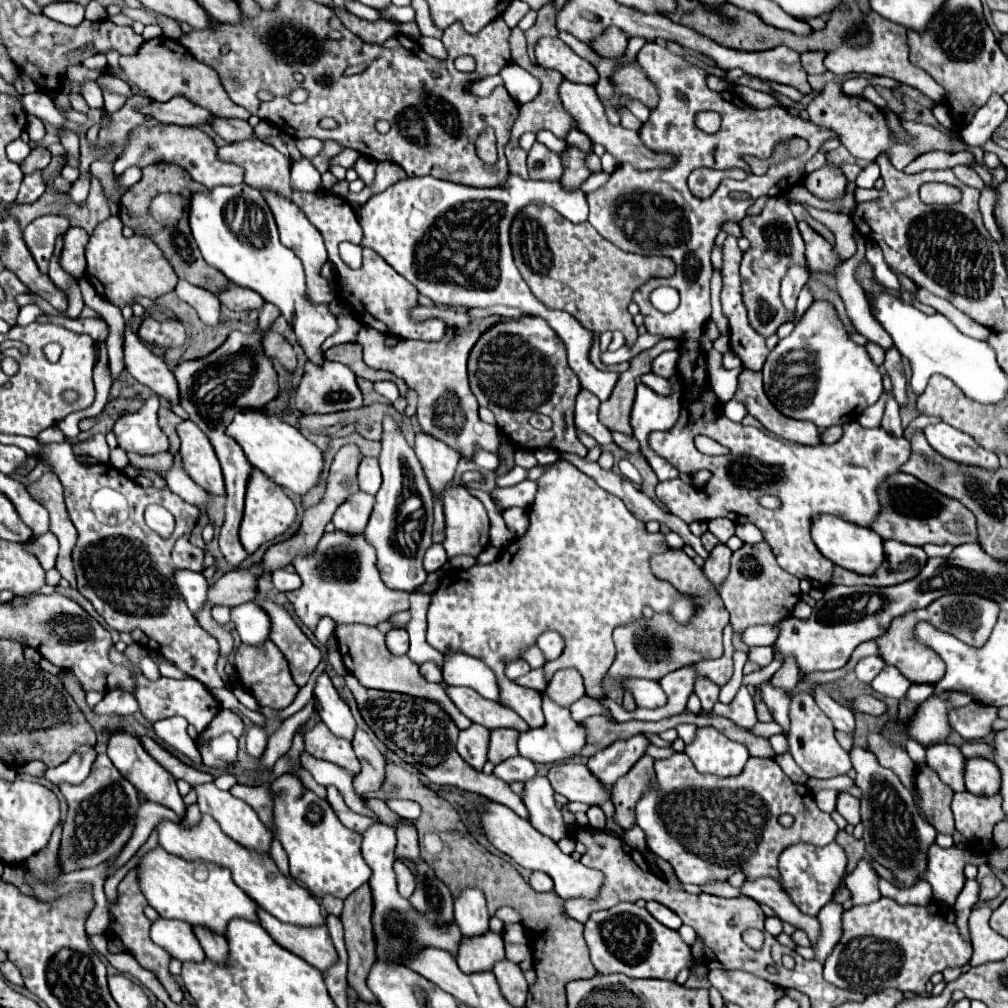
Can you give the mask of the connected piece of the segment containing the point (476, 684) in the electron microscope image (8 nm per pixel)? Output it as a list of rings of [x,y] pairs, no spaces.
[[[465,653],[445,655],[443,665],[443,681],[449,685],[465,685],[475,689],[479,695],[497,701],[499,689],[493,671],[481,661]]]

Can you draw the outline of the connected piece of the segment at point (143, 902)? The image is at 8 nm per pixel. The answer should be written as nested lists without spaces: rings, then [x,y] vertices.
[[[137,869],[127,871],[127,875],[123,877],[123,881],[121,881],[119,887],[117,887],[117,899],[115,899],[115,901],[109,901],[107,905],[109,905],[109,927],[107,927],[107,931],[105,931],[107,941],[111,941],[111,939],[121,941],[121,943],[125,945],[125,949],[139,961],[141,967],[153,971],[153,973],[159,977],[159,981],[163,983],[163,987],[167,989],[167,993],[171,995],[171,999],[173,999],[175,1003],[181,1003],[183,991],[181,991],[179,983],[175,981],[175,977],[169,973],[171,955],[169,955],[163,947],[155,945],[155,943],[151,941],[151,937],[149,937],[149,927],[151,927],[151,923],[147,923],[147,917],[145,917],[145,913],[143,913],[143,909],[145,909],[149,903],[147,903],[147,899],[143,899],[143,893],[139,891],[139,875],[137,875]]]

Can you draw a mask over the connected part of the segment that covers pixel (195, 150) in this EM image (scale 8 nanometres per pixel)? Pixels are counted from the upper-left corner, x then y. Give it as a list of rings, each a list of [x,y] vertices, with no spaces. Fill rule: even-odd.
[[[159,123],[155,127],[137,125],[125,143],[123,153],[115,159],[113,171],[123,173],[127,167],[147,167],[155,163],[175,163],[183,167],[197,183],[205,185],[207,189],[219,185],[239,185],[243,183],[243,169],[233,163],[225,163],[217,159],[217,147],[201,129],[197,127],[179,127],[179,125],[165,125]]]

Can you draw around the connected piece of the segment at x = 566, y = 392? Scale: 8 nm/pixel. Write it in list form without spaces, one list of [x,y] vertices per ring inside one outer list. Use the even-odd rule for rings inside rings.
[[[533,315],[523,317],[499,317],[475,343],[469,355],[469,383],[477,401],[491,409],[497,427],[511,439],[517,449],[535,451],[541,447],[553,451],[565,451],[575,455],[587,455],[585,445],[577,439],[573,409],[579,393],[579,379],[567,363],[567,351],[563,341],[551,327]],[[533,413],[547,413],[553,421],[549,431],[537,431],[529,425]]]

